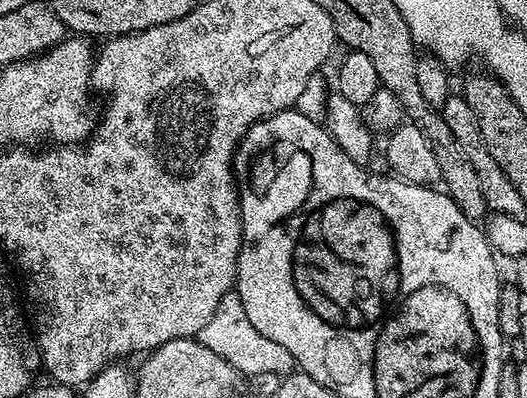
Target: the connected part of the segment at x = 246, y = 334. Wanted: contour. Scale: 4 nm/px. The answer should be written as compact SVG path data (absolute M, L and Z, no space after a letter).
M235 291L227 292L221 297L213 316L205 328L199 331L197 338L199 343L217 353L223 360L229 361L244 376L254 377L265 373L284 376L290 374L295 367L292 354L287 349L268 339L264 334L258 333L250 324L245 307L241 305L241 299Z

